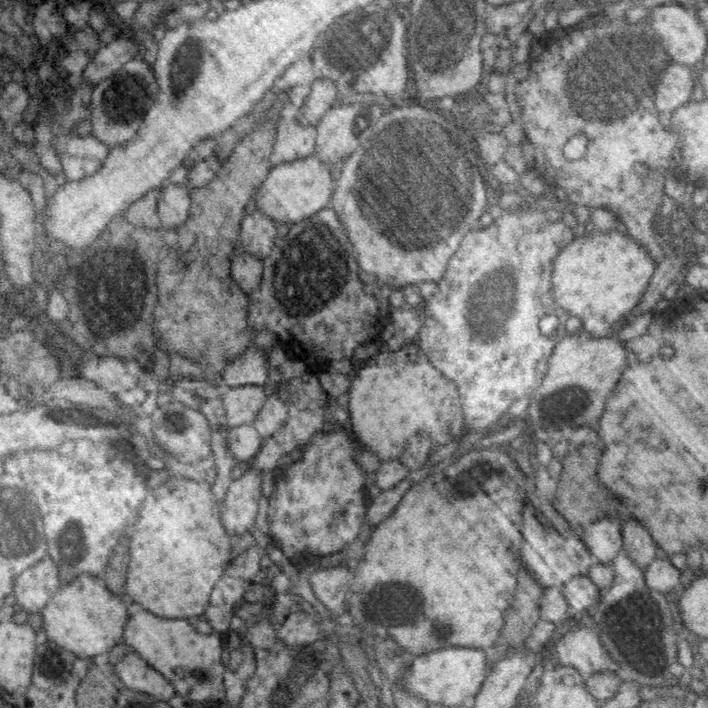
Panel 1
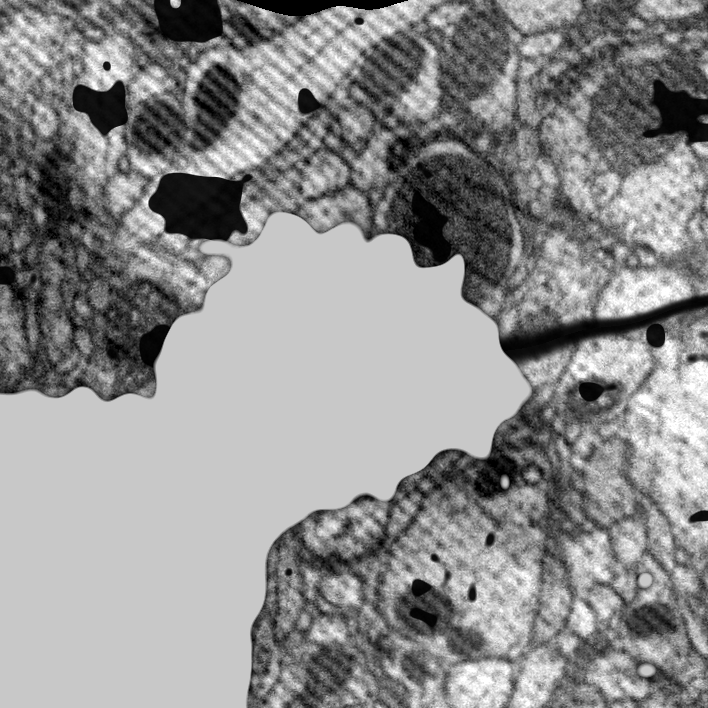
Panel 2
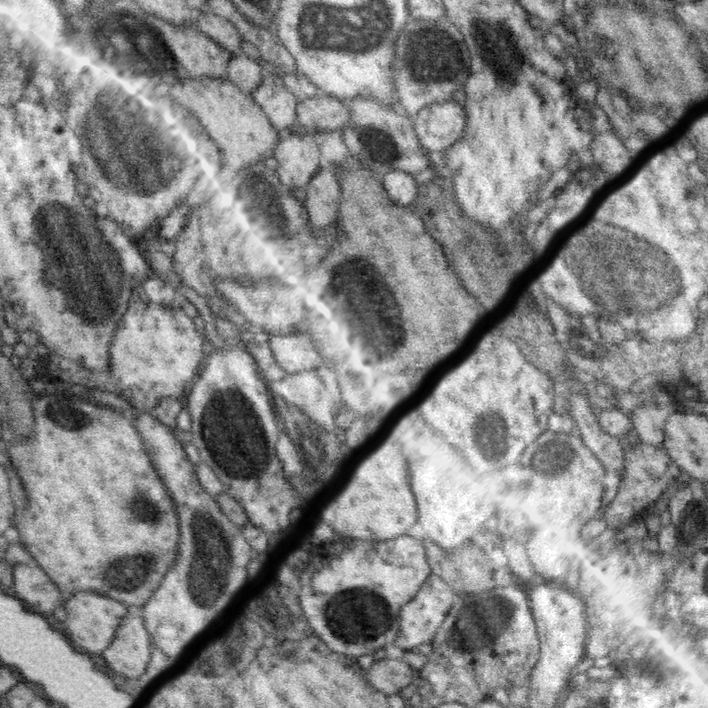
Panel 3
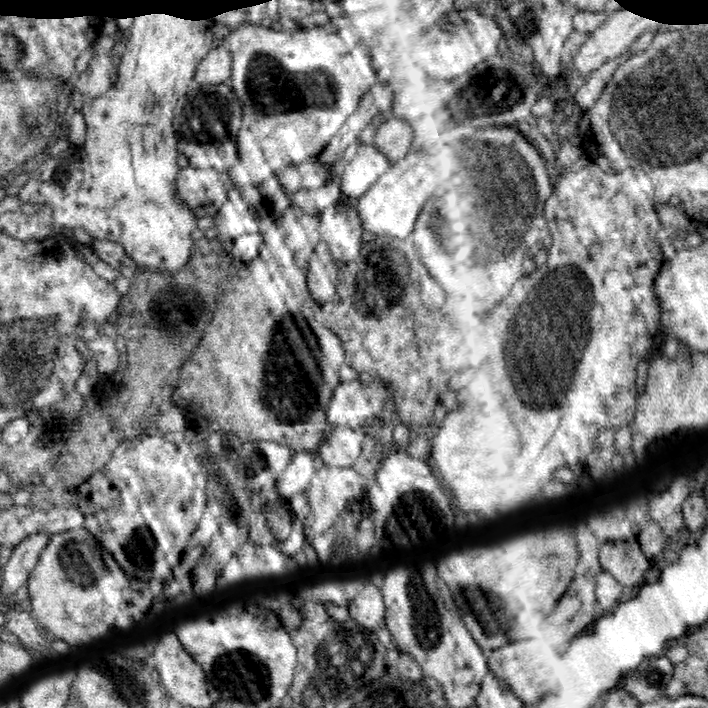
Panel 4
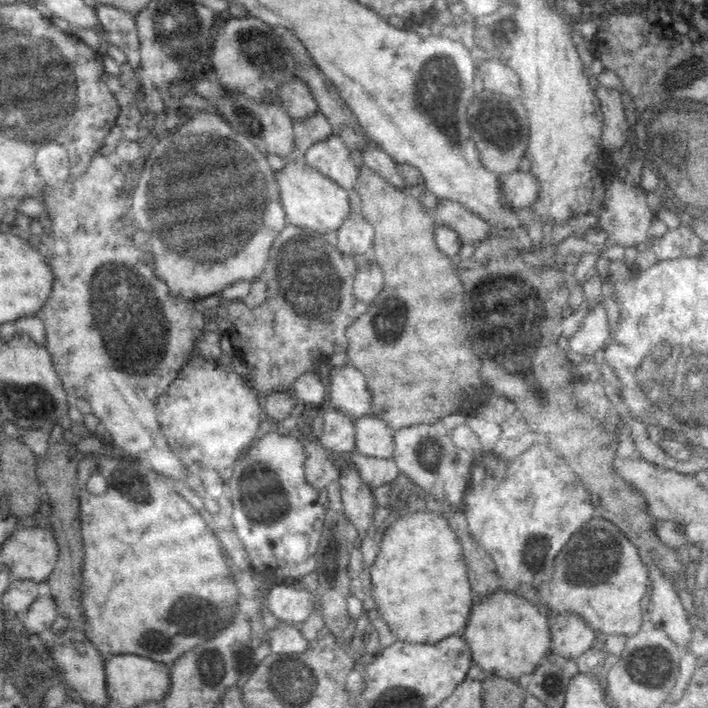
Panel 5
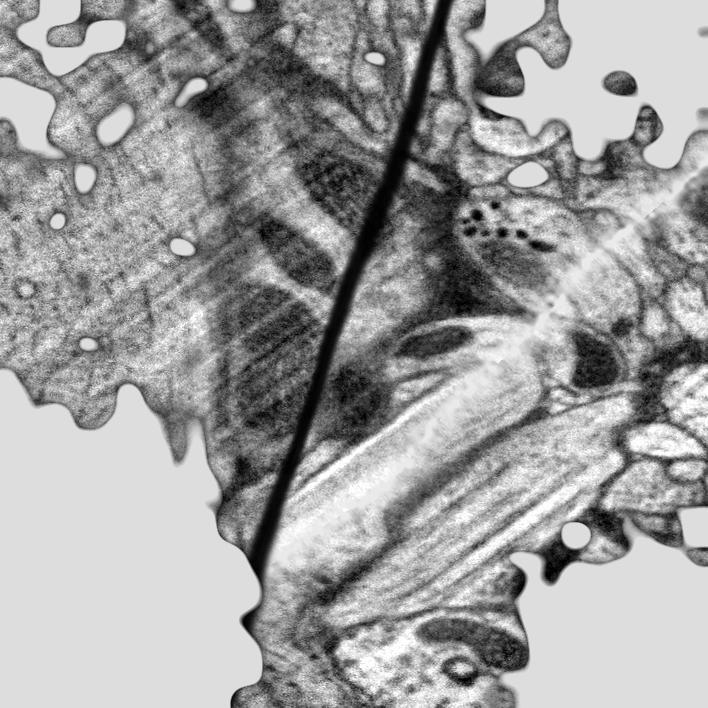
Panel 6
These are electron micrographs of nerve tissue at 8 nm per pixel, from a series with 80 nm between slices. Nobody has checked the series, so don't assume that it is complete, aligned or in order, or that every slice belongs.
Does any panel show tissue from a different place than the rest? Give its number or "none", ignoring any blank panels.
6

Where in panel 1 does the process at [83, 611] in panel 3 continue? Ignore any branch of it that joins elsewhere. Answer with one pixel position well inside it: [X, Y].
[448, 676]

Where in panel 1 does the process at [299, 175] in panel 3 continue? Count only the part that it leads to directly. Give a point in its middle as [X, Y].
[258, 235]

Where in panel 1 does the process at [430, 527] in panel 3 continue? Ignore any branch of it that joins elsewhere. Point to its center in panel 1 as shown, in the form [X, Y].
[85, 616]

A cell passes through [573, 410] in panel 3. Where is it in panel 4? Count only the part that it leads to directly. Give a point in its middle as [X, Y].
[27, 556]

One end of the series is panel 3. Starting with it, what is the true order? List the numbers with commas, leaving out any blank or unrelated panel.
3, 4, 5, 2, 1

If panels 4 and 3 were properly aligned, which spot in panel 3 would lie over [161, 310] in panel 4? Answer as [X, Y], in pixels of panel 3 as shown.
[498, 250]

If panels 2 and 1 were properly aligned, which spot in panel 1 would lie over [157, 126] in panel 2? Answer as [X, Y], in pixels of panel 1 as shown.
[130, 94]

